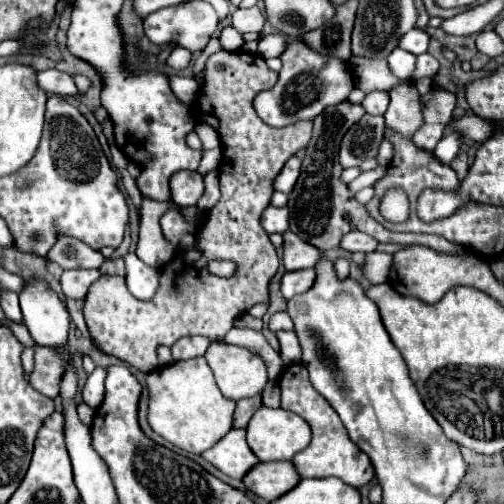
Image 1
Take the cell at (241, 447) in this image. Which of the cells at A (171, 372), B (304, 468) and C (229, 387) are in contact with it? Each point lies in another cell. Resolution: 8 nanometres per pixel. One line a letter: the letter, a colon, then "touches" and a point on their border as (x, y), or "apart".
A: touches (218, 441)
B: apart
C: apart

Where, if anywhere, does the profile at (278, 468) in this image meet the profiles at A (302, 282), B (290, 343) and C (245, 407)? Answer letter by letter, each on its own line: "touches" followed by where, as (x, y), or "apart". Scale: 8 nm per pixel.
A: apart
B: apart
C: apart

